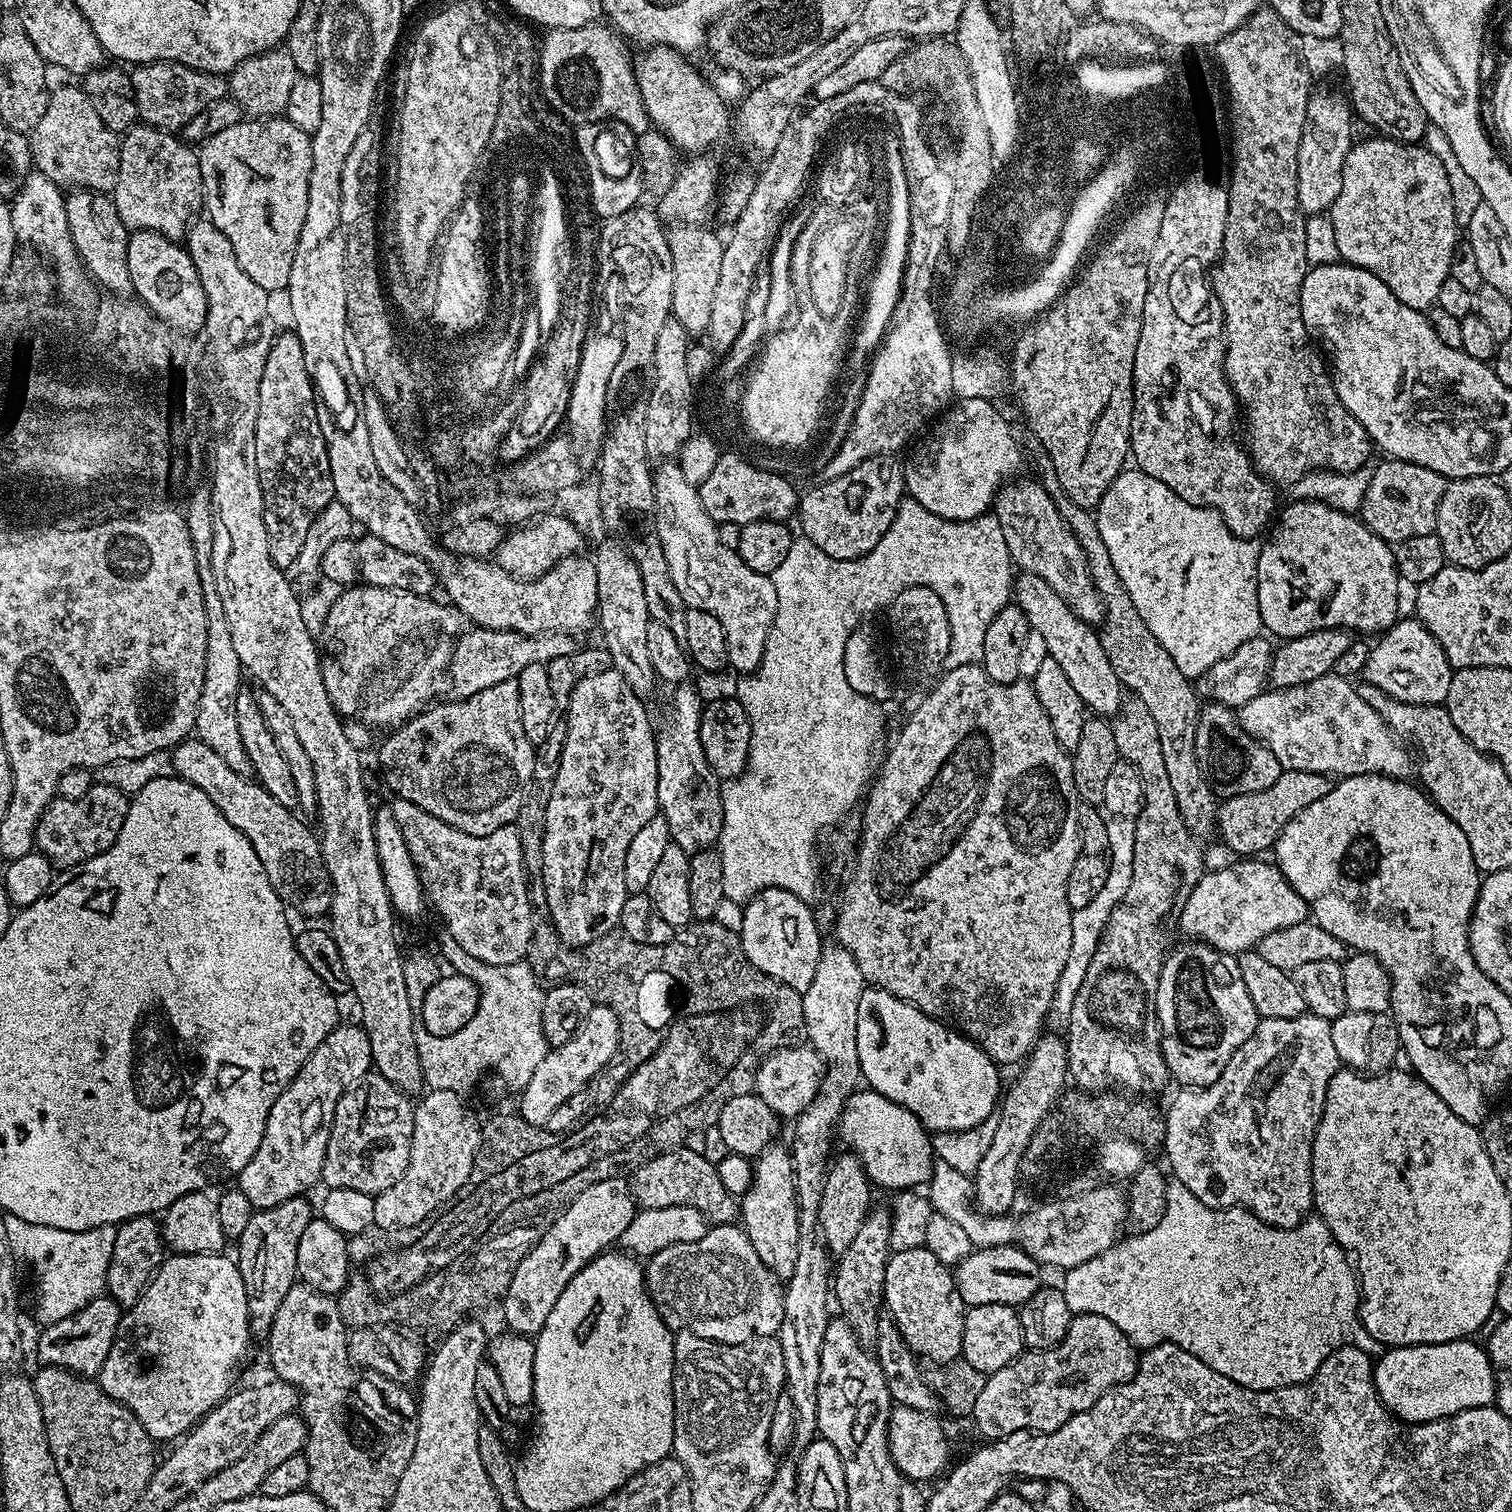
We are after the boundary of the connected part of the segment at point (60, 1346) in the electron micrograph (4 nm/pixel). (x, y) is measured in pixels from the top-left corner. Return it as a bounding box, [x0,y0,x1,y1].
[34,1295,121,1377]

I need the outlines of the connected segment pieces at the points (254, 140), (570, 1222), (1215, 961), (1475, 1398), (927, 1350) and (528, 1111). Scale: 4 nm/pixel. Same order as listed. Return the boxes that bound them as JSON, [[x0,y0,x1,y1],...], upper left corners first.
[[198,118,312,293],[502,1178,626,1338],[1154,942,1262,1088],[1371,1338,1496,1424],[884,1246,966,1365],[518,1003,620,1126]]

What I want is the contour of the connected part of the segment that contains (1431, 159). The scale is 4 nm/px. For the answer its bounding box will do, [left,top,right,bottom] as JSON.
[1330,144,1458,313]

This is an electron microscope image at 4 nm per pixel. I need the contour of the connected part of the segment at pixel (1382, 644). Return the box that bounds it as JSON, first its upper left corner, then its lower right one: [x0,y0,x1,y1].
[1366,618,1454,705]

